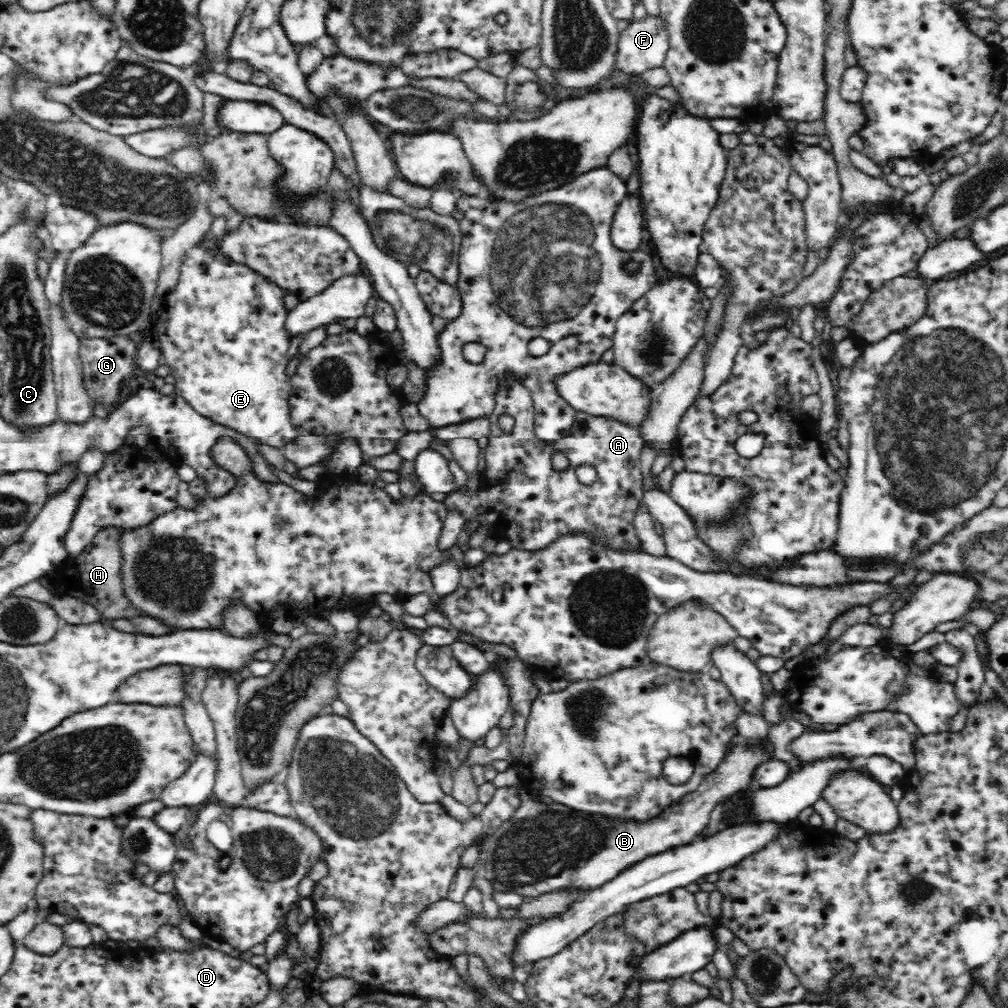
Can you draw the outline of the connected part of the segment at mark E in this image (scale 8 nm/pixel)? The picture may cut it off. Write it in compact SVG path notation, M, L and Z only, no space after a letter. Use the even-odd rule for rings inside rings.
M196 246L182 260L178 283L164 296L161 310L161 312L167 314L166 323L168 323L168 328L166 328L166 336L170 340L170 344L162 346L162 352L164 352L167 365L171 368L171 374L176 380L175 392L202 415L212 417L212 420L220 421L222 424L230 425L230 427L246 435L256 436L262 443L278 448L291 443L292 439L296 438L302 431L298 423L292 421L290 408L293 381L292 376L288 374L288 363L290 361L288 350L290 350L292 337L286 326L288 312L285 310L283 302L281 302L282 297L282 288L258 276L253 270L250 270L243 264L230 262L221 256L216 256L215 251L205 250Z

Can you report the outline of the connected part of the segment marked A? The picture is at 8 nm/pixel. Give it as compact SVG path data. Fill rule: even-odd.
M510 368L504 370L498 381L496 393L502 394L502 414L512 416L514 426L510 432L504 433L503 431L502 436L489 440L485 456L486 468L479 475L480 485L477 491L468 492L462 488L457 492L448 493L444 504L447 507L464 509L466 522L470 522L471 530L474 530L480 523L488 523L488 526L492 528L491 534L502 540L510 540L512 548L516 549L543 547L556 535L570 529L588 529L596 537L612 545L639 548L633 520L643 498L643 481L641 480L643 444L636 426L608 415L576 411L569 435L552 443L546 443L535 435L531 389L523 384L518 373ZM557 450L566 454L570 461L570 466L561 472L554 470L552 466L551 456ZM581 465L592 465L598 472L598 479L592 484L580 483L574 473L575 469Z

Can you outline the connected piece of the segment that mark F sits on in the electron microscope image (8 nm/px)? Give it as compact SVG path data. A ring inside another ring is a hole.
M647 12L642 18L632 18L618 42L618 74L641 74L643 70L663 66L668 49L669 36L662 15Z

